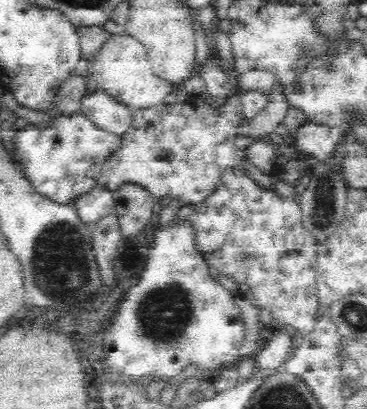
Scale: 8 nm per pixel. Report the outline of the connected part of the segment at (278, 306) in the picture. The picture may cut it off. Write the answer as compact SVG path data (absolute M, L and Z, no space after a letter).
M229 168L219 180L216 191L199 205L188 205L178 215L188 216L196 228L198 247L204 252L208 267L218 269L238 285L239 293L256 307L268 309L282 325L304 337L314 329L317 313L317 251L319 241L304 228L303 210L292 197L280 197L275 190L261 187L240 168Z

